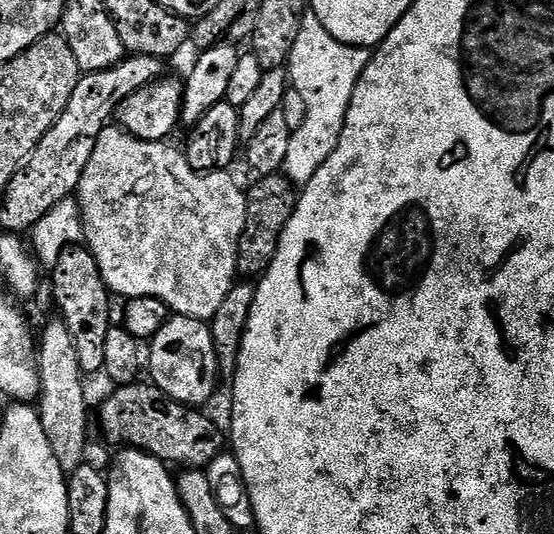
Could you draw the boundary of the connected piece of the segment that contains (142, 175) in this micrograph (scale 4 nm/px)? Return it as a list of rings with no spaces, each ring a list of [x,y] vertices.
[[[110,125],[99,133],[99,141],[95,145],[95,153],[91,153],[91,161],[87,161],[87,169],[83,169],[83,177],[79,181],[75,198],[81,210],[81,220],[85,226],[84,246],[95,257],[99,265],[99,273],[103,273],[103,281],[114,296],[122,295],[122,300],[128,301],[135,297],[155,297],[169,307],[173,315],[182,315],[208,321],[215,317],[219,305],[227,298],[227,293],[235,284],[239,272],[237,269],[237,254],[239,253],[239,237],[243,237],[243,225],[247,221],[247,205],[249,204],[246,192],[224,171],[196,171],[191,169],[184,150],[168,147],[168,142],[143,141],[131,133],[127,133],[119,125]]]

